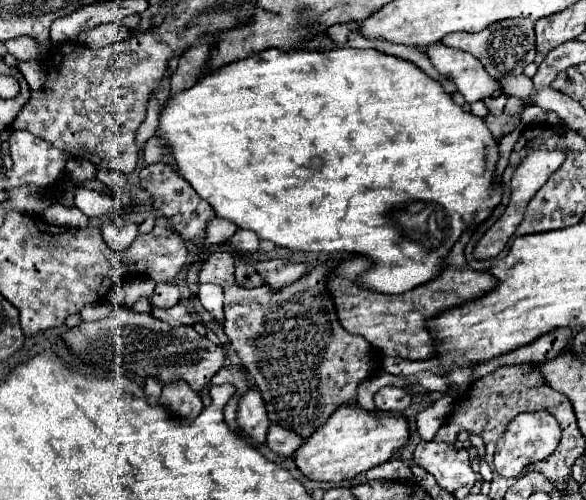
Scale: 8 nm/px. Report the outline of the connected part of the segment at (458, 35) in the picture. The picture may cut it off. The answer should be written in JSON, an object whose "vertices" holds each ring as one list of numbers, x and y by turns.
{"vertices":[[504,20,498,22,492,28,486,28,482,32,476,34,464,34,464,32,454,32,448,34,442,44,456,48,456,50,464,50,470,52,474,58,478,58,486,72,492,78,500,78,500,74,522,74,526,64,534,60,536,56,536,40,534,40,534,22,532,20]]}

